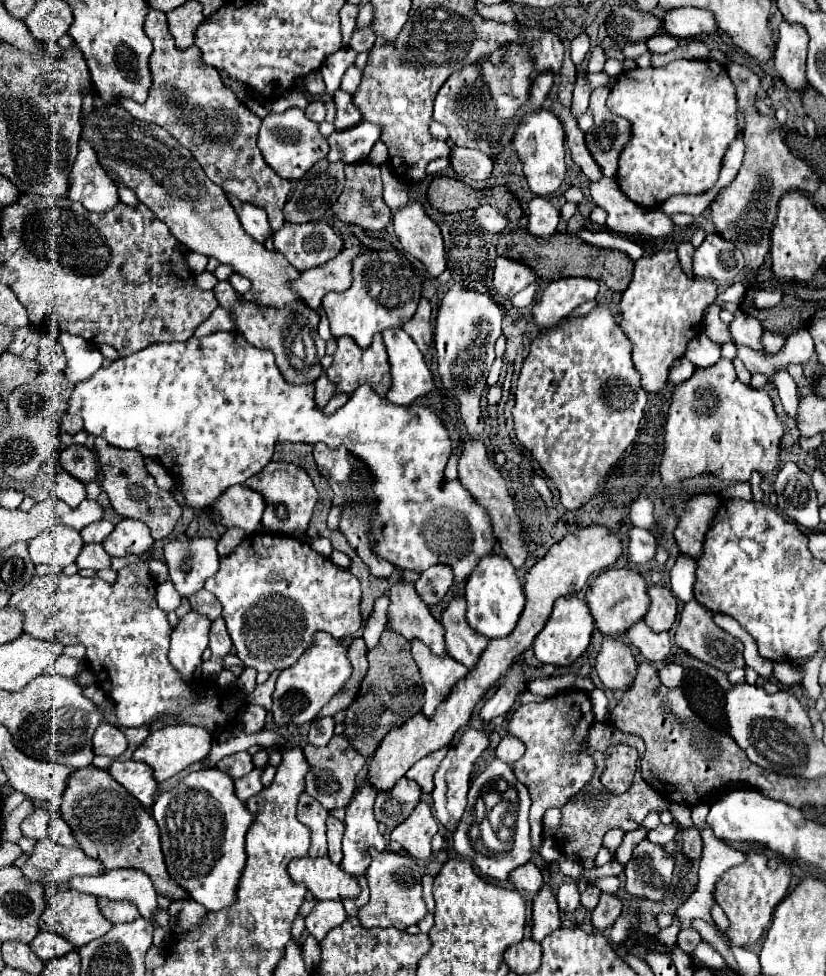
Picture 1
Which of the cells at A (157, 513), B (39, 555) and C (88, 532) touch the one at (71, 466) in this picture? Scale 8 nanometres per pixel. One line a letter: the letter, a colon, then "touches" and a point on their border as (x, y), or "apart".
A: touches (98, 460)
B: apart
C: apart

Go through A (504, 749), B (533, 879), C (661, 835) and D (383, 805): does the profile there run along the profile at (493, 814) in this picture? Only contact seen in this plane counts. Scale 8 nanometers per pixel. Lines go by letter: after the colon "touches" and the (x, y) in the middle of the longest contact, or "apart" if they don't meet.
A: touches (504, 761)
B: touches (516, 868)
C: apart
D: apart

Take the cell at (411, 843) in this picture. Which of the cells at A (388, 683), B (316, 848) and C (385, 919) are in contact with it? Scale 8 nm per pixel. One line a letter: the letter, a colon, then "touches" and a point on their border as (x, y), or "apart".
A: apart
B: apart
C: touches (409, 855)

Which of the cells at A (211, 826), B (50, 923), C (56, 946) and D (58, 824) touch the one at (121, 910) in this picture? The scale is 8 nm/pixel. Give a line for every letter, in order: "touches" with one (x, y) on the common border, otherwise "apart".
A: apart
B: touches (103, 913)
C: apart
D: apart

